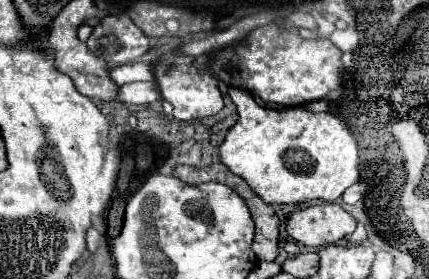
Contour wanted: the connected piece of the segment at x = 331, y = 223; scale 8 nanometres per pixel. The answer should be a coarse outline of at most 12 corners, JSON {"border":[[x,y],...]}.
{"border":[[336,203],[288,215],[288,237],[314,251],[354,233],[356,219]]}

